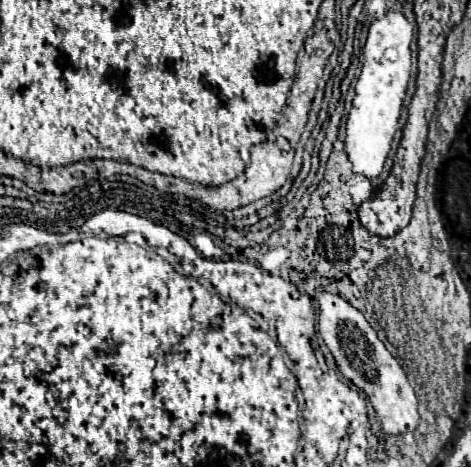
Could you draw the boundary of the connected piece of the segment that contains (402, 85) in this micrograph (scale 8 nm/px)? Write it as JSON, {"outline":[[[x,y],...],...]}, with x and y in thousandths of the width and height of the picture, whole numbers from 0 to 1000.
{"outline":[[[837,19],[790,45],[781,66],[773,96],[773,139],[756,178],[756,208],[735,263],[735,315],[747,362],[777,379],[803,379],[811,370],[811,353],[828,328],[828,310],[845,276],[849,233],[870,169],[875,79],[879,62],[870,58],[866,41]]]}

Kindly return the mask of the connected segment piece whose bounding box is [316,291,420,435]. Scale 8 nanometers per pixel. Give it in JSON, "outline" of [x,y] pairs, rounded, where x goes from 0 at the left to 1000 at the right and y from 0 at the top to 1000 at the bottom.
{"outline":[[[684,623],[675,636],[679,670],[675,670],[675,713],[688,726],[692,743],[713,769],[722,799],[777,837],[781,859],[798,876],[798,889],[811,906],[811,919],[828,931],[879,923],[892,889],[887,889],[887,854],[879,833],[870,829],[854,782],[828,760],[815,734],[803,726],[790,696],[773,683],[773,675],[747,657],[730,636],[713,627]]]}

